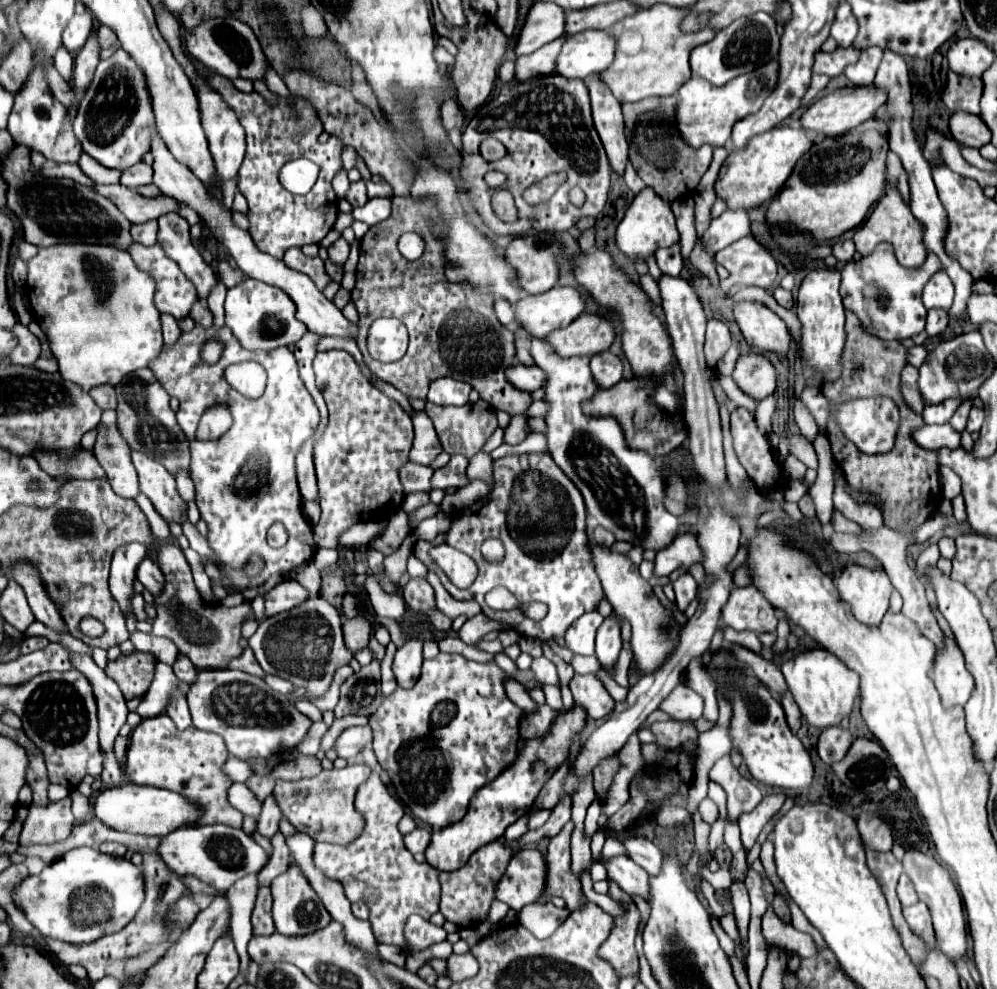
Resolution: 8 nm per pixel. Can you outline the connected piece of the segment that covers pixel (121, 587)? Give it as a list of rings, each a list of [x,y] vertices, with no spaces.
[[[128,543],[124,547],[118,547],[114,551],[114,559],[112,559],[112,571],[110,571],[110,591],[114,595],[114,599],[120,603],[120,609],[126,615],[126,625],[128,631],[134,633],[136,631],[136,619],[128,609],[128,597],[132,595],[132,583],[136,579],[136,565],[146,557],[146,549],[142,547],[142,543]]]

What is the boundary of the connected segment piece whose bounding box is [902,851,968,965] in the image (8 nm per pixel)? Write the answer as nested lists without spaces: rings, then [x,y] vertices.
[[[906,851],[904,859],[904,873],[912,879],[918,897],[928,905],[932,913],[934,933],[936,933],[936,949],[948,955],[948,959],[956,965],[960,959],[968,959],[968,931],[966,931],[966,919],[962,911],[962,899],[960,893],[950,879],[950,873],[930,855],[924,855],[920,851]]]

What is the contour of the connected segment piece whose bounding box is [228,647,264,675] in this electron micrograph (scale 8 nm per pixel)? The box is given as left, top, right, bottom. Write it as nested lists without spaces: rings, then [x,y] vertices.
[[[246,647],[240,657],[232,659],[232,663],[228,663],[228,667],[230,667],[230,669],[238,669],[238,671],[246,671],[246,673],[252,673],[252,675],[264,675],[264,671],[262,671],[262,667],[256,663],[250,647]]]

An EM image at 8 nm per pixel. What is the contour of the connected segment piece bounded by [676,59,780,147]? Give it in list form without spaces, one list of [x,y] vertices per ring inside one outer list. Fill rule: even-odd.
[[[772,59],[764,67],[756,69],[752,77],[740,75],[740,79],[732,79],[732,83],[726,83],[724,87],[712,87],[708,81],[700,77],[692,77],[688,83],[684,83],[684,87],[680,87],[678,91],[676,105],[676,121],[684,141],[688,145],[692,143],[692,147],[700,147],[704,143],[712,147],[726,145],[734,123],[750,113],[756,113],[764,105],[764,99],[776,89],[776,79],[780,75],[778,67],[780,63]]]

